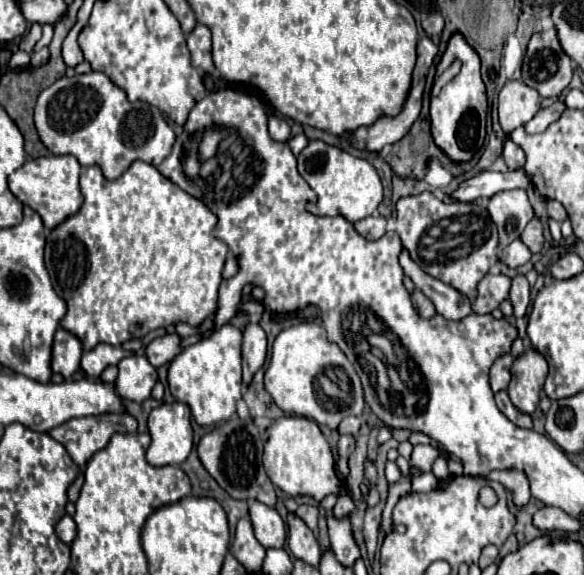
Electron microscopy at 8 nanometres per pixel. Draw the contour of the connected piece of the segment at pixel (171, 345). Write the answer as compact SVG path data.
M165 335L165 337L157 337L153 339L149 345L145 345L145 357L149 359L149 363L153 367L161 367L163 363L169 363L179 351L179 337L173 335Z

